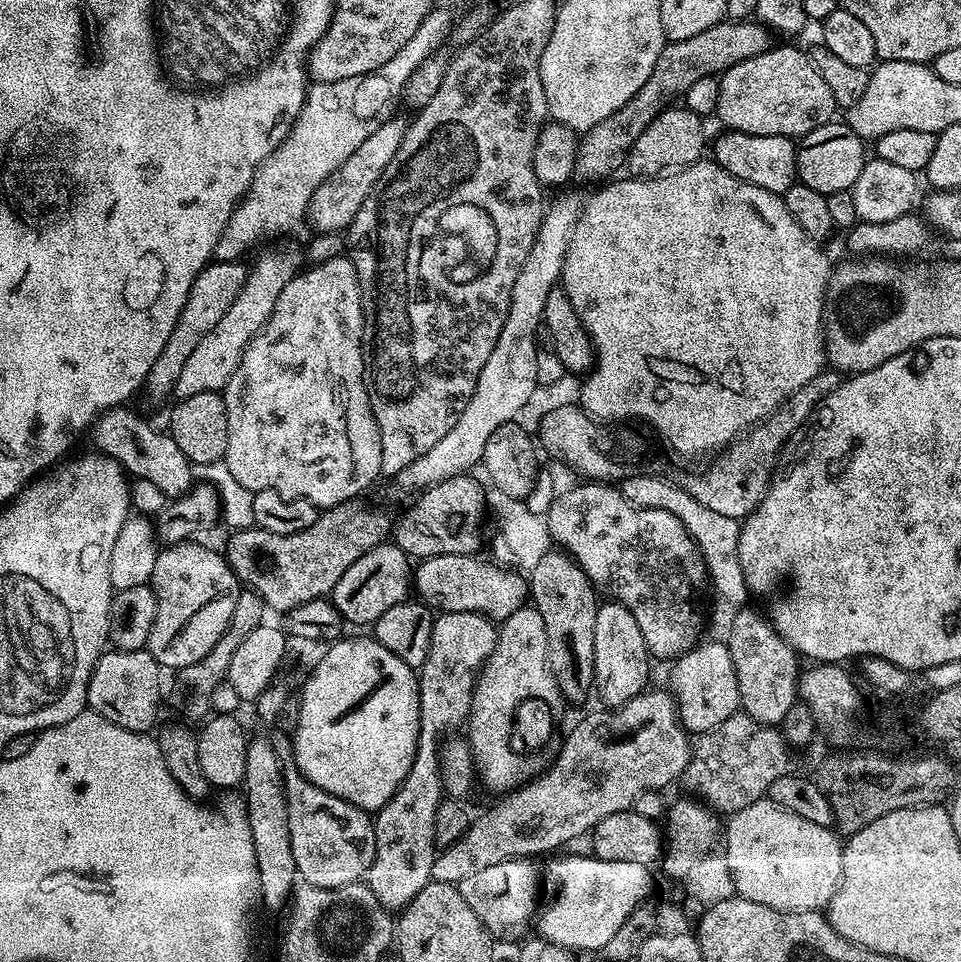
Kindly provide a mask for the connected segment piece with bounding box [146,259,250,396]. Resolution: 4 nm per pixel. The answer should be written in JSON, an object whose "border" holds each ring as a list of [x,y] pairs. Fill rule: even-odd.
{"border":[[[213,259],[200,271],[198,278],[194,278],[194,286],[190,286],[190,294],[186,298],[186,306],[182,306],[182,314],[174,326],[174,334],[170,334],[162,354],[158,354],[158,362],[154,362],[150,370],[146,392],[152,396],[164,396],[167,392],[173,391],[178,374],[186,364],[186,358],[190,358],[194,346],[198,346],[200,339],[210,334],[210,330],[214,330],[214,326],[218,326],[222,318],[226,318],[226,310],[234,306],[234,298],[238,298],[249,271],[249,265],[244,265],[240,260]]]}

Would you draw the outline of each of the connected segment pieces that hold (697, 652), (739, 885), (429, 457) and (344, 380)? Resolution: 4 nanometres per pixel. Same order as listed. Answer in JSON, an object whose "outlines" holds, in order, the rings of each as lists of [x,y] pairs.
{"outlines":[[[[723,639],[710,640],[706,644],[699,643],[685,651],[675,661],[672,668],[672,685],[670,691],[672,699],[676,701],[676,708],[680,712],[680,722],[692,734],[709,732],[714,726],[726,722],[734,713],[741,711],[740,695],[738,694],[738,674],[734,674],[734,658],[730,658],[730,650]]],[[[768,797],[733,813],[724,826],[724,855],[735,893],[779,912],[814,912],[825,909],[842,876],[843,843],[835,835],[837,833],[833,829],[818,826],[801,815],[787,811]]],[[[564,192],[556,201],[549,203],[544,210],[544,217],[540,223],[538,234],[534,238],[534,246],[522,262],[522,270],[518,270],[518,278],[514,278],[514,290],[510,290],[510,310],[506,314],[506,322],[502,322],[502,334],[498,334],[498,342],[494,342],[494,350],[490,350],[490,358],[486,358],[486,366],[478,374],[478,382],[474,394],[470,394],[470,402],[466,402],[466,410],[458,414],[458,422],[450,426],[450,430],[422,458],[414,458],[406,470],[398,470],[396,476],[387,481],[388,496],[392,500],[404,500],[415,497],[426,488],[432,488],[438,482],[446,482],[446,478],[463,476],[473,471],[472,467],[479,465],[484,459],[486,442],[490,442],[490,434],[498,430],[498,426],[513,423],[516,416],[532,400],[532,395],[538,392],[536,379],[538,378],[538,343],[536,335],[541,335],[542,321],[544,319],[544,307],[546,306],[546,294],[550,294],[552,288],[557,287],[560,280],[560,271],[566,258],[566,250],[570,246],[570,238],[576,229],[576,223],[580,221],[582,211],[582,196],[576,192]]],[[[341,254],[321,264],[313,264],[309,272],[301,271],[290,282],[286,290],[278,294],[270,318],[262,330],[246,346],[234,374],[224,383],[222,395],[226,406],[226,454],[223,462],[230,468],[237,482],[250,492],[274,489],[287,500],[308,500],[317,509],[333,508],[335,504],[346,504],[357,499],[359,492],[364,492],[375,480],[381,479],[382,442],[376,419],[372,417],[372,407],[368,401],[368,391],[364,389],[364,311],[360,301],[360,283],[351,259]]]]}

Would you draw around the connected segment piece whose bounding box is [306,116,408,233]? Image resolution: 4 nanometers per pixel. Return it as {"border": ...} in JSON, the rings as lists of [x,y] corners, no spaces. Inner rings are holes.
{"border":[[[393,116],[378,130],[374,130],[374,134],[370,134],[370,138],[366,138],[366,142],[362,142],[362,146],[358,146],[358,150],[354,150],[354,154],[350,154],[350,158],[346,158],[346,162],[342,162],[342,166],[338,166],[338,170],[334,170],[326,182],[322,182],[322,186],[318,186],[318,190],[314,190],[306,216],[309,221],[312,219],[317,233],[340,232],[352,223],[354,214],[362,210],[362,202],[366,202],[395,160],[407,125],[406,118]]]}

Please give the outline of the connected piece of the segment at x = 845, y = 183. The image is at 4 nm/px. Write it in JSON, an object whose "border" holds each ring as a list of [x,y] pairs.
{"border":[[[833,122],[818,126],[818,130],[810,130],[799,137],[796,144],[796,175],[799,183],[810,186],[810,190],[818,190],[826,197],[835,192],[849,191],[864,169],[864,148],[865,141],[847,123]]]}

